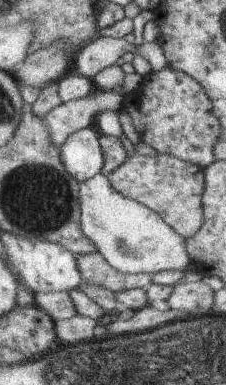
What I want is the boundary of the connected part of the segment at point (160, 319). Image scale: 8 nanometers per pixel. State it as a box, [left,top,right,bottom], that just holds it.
[103,306,176,335]

